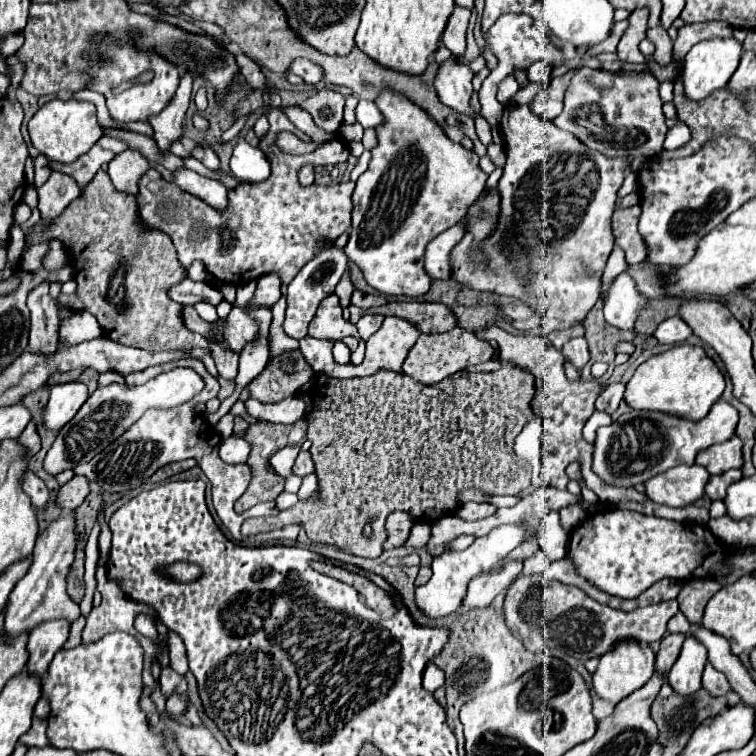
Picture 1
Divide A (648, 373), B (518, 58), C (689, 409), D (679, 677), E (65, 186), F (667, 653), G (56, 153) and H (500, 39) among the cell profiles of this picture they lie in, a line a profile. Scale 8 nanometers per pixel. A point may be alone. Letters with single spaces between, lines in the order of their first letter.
A C
B H
D
E
F
G

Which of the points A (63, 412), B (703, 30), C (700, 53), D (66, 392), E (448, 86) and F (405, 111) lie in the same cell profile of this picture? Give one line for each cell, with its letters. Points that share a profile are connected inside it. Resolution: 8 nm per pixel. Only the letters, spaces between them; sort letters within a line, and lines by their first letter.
A D
B
C
E
F

